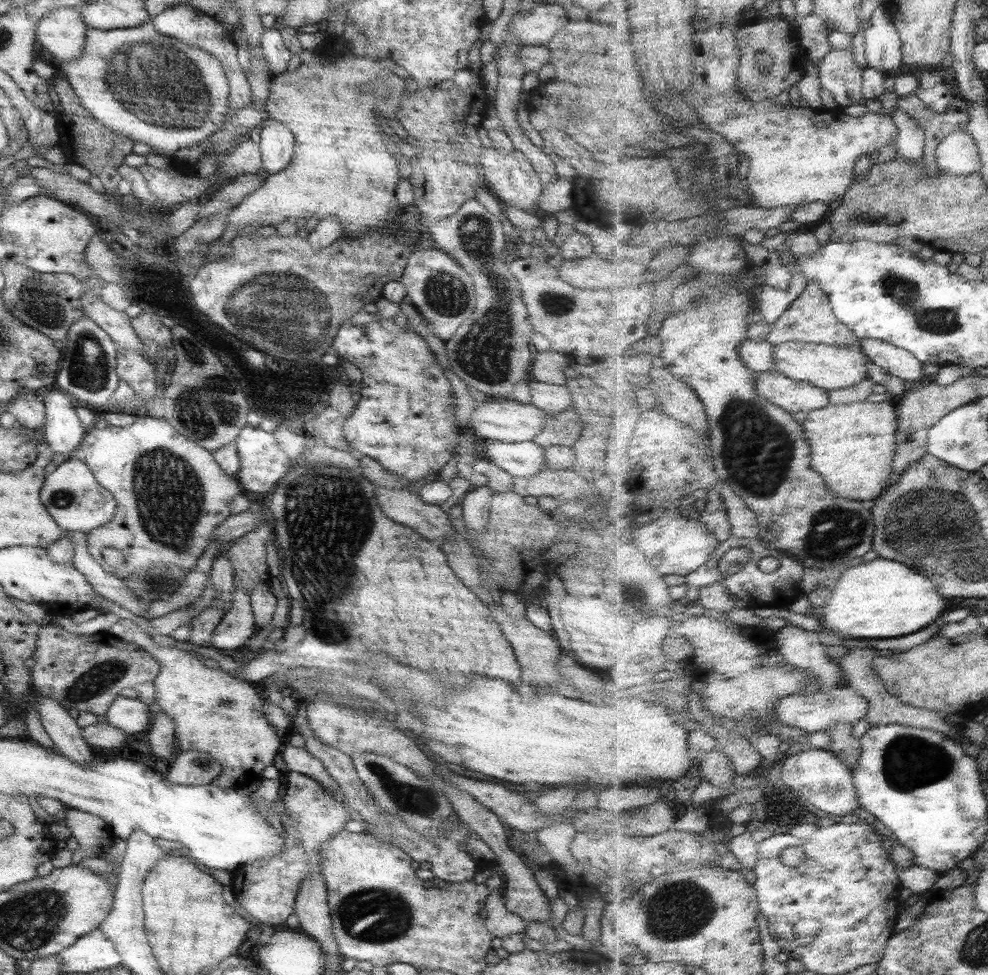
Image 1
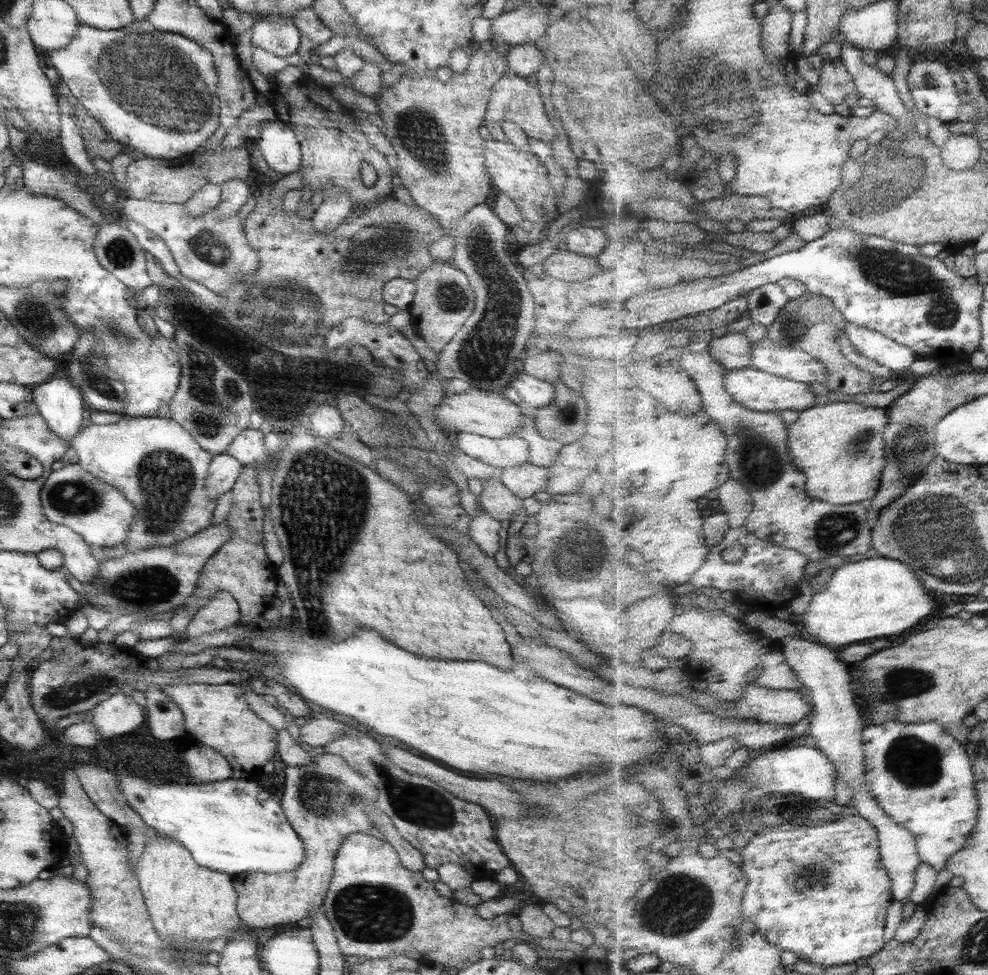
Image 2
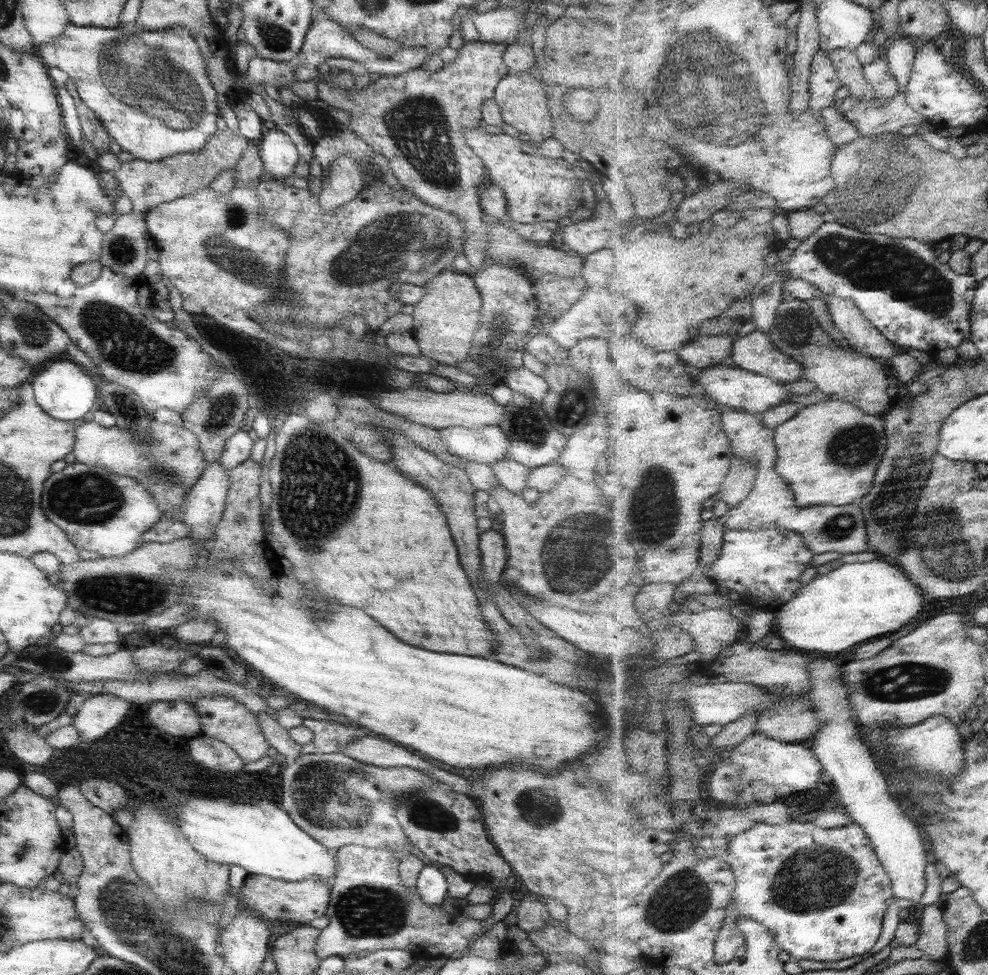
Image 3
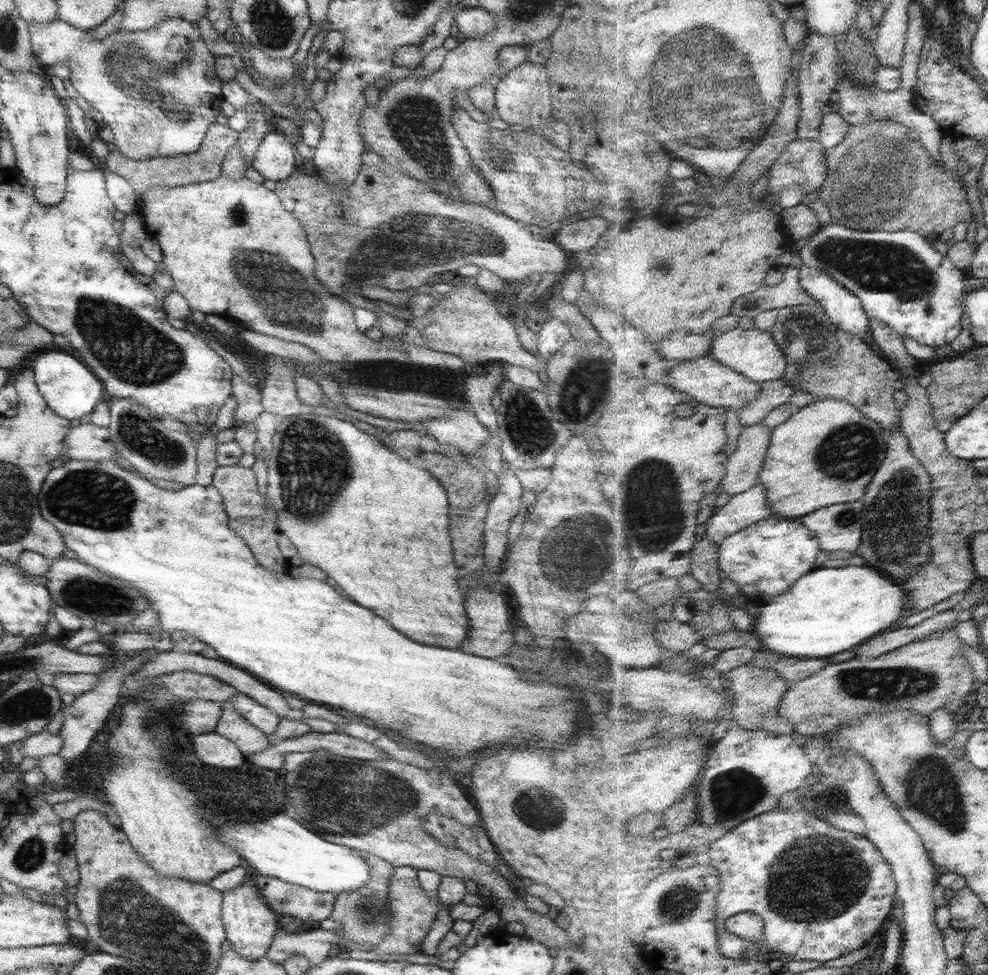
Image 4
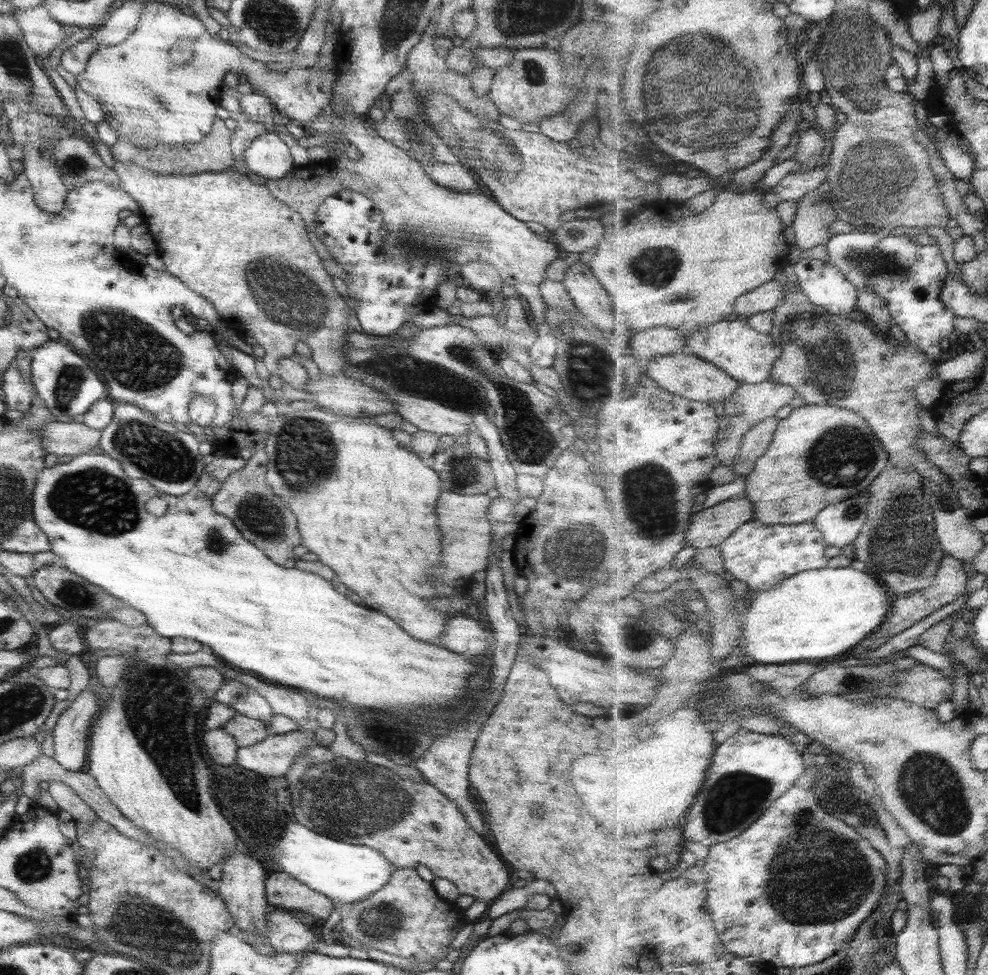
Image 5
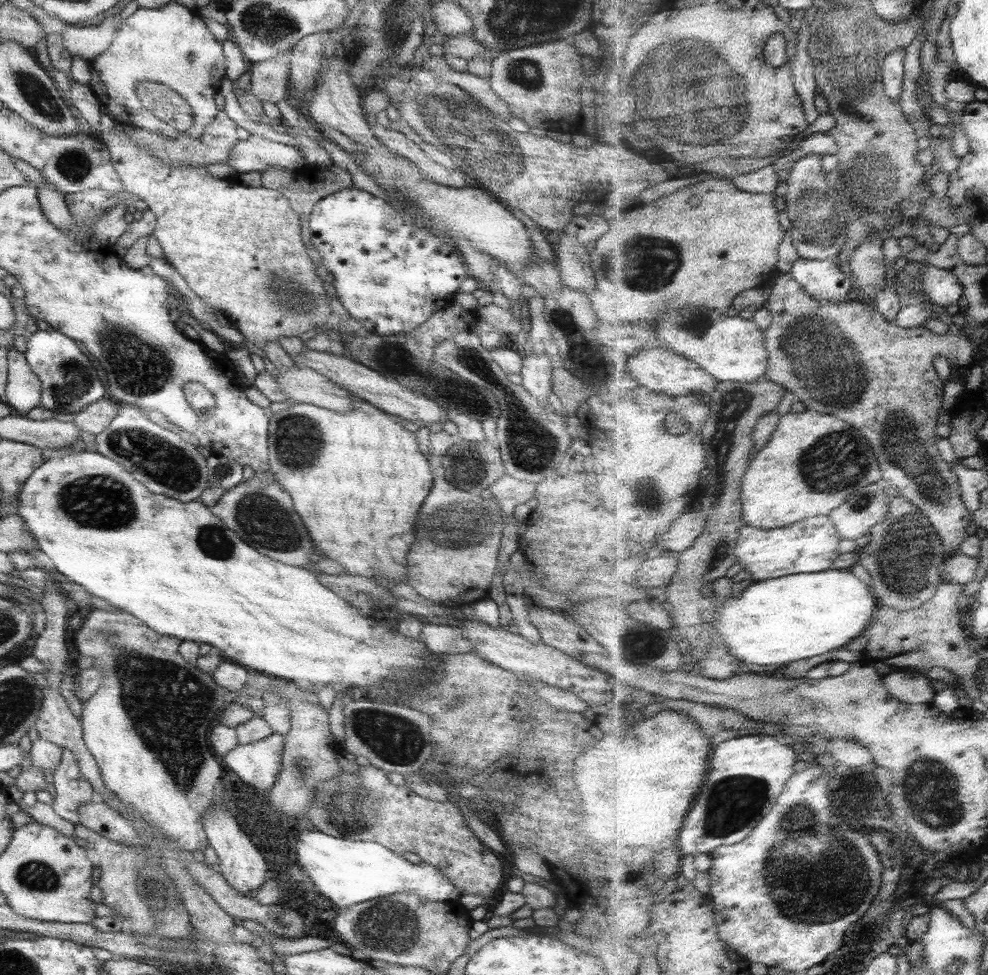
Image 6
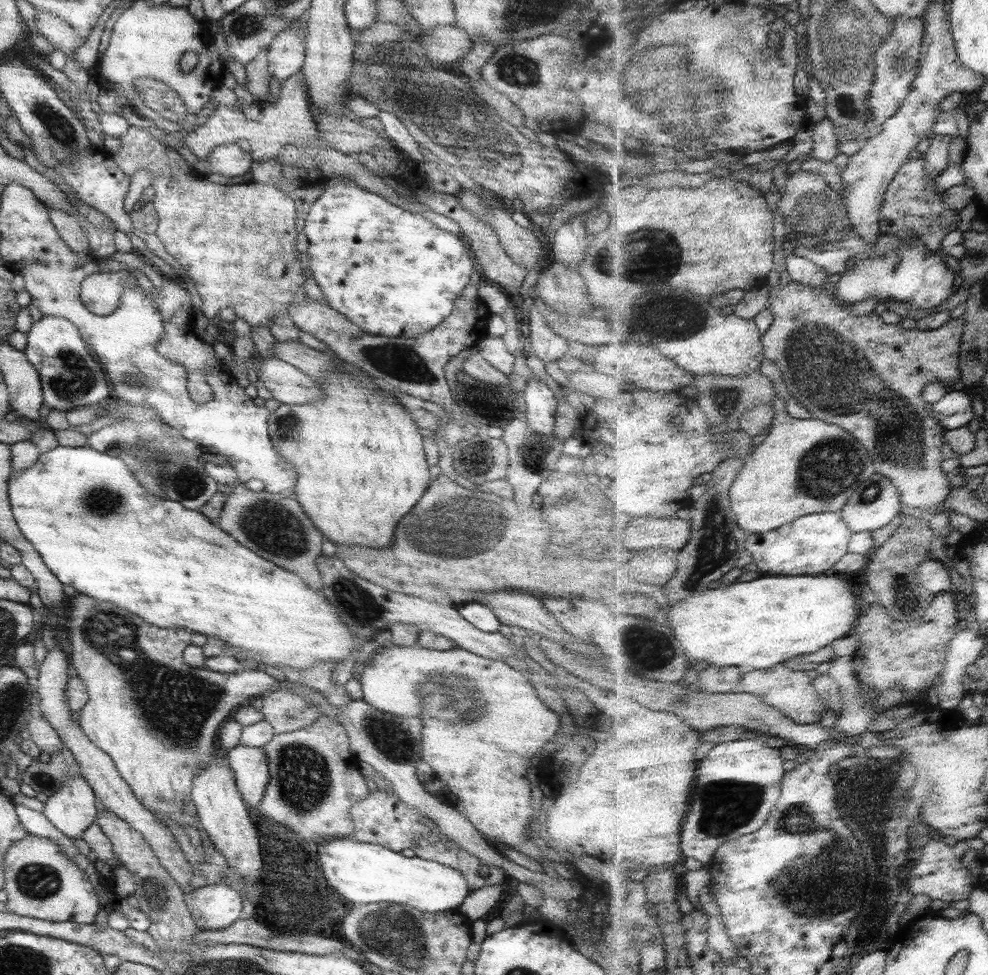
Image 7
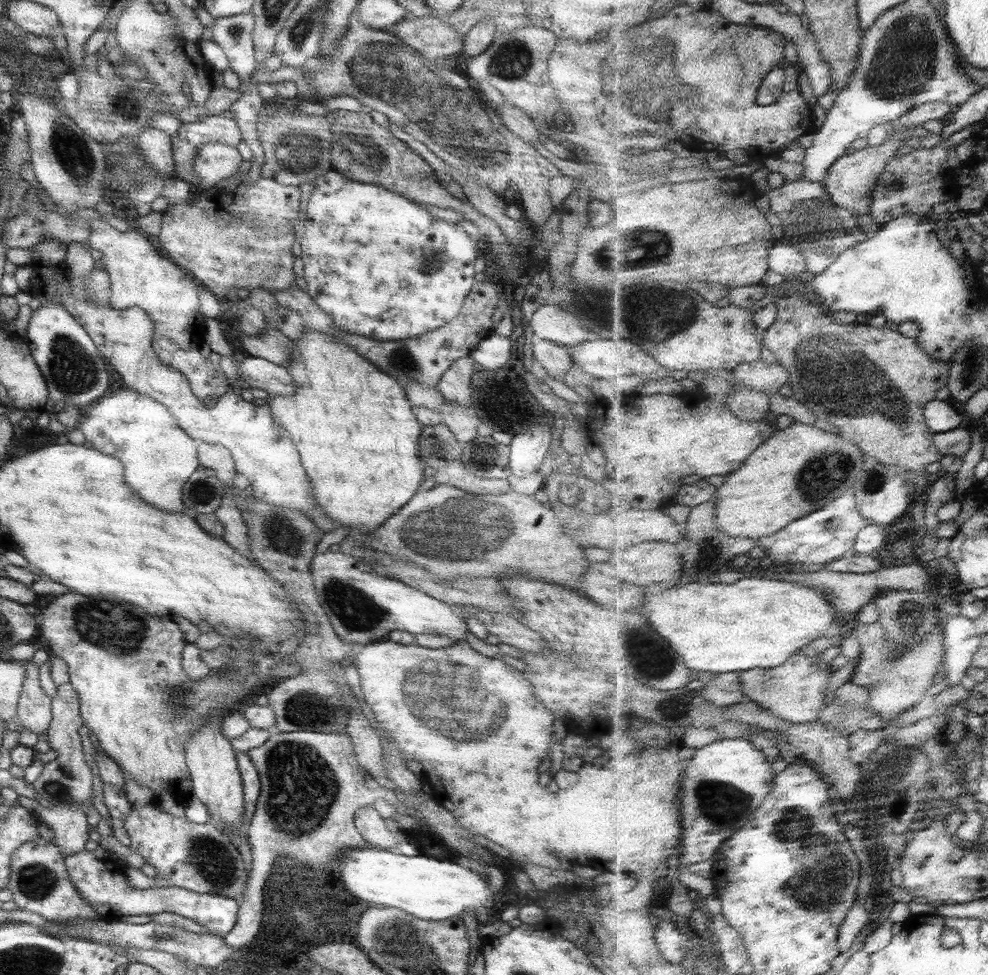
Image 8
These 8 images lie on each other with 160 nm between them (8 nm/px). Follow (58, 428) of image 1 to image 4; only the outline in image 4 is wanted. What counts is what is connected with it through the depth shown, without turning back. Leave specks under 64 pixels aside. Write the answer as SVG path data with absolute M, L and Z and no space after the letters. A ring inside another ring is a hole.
M49 349L33 357L29 362L37 390L43 397L49 410L67 420L81 418L89 414L97 401L103 400L102 382L92 373L90 368L71 352L49 352Z

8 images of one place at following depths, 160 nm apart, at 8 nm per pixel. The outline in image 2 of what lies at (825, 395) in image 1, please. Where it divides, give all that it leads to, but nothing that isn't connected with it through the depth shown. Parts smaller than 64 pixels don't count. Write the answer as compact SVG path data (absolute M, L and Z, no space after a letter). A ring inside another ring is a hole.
M747 367L741 369L731 369L725 377L727 390L744 407L761 412L775 412L780 410L804 411L813 408L817 393L813 390L810 383L795 382L774 374L766 373L756 368Z

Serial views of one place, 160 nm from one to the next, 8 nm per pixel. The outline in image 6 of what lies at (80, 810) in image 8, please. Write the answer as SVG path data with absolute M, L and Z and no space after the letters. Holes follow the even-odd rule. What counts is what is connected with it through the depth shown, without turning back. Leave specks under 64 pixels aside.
M63 747L59 764L52 771L52 785L55 796L52 797L53 812L74 825L78 823L76 810L80 804L94 798L92 786L82 777L75 755Z

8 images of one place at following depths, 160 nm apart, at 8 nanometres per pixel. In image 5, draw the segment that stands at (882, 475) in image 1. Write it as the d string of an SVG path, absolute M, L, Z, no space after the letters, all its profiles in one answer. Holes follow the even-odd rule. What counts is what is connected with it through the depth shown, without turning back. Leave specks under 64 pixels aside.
M804 404L780 420L769 451L758 458L755 469L746 477L747 488L744 495L749 498L749 502L753 502L755 521L768 525L814 522L827 506L853 498L861 490L873 485L873 482L889 468L889 456L885 446L873 434L867 419L860 414L842 406Z

